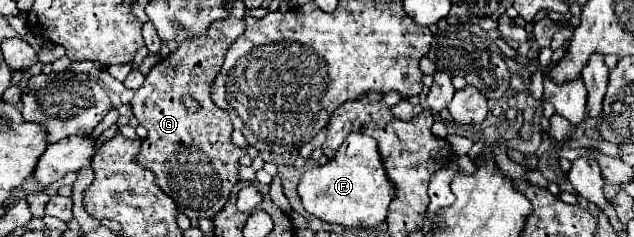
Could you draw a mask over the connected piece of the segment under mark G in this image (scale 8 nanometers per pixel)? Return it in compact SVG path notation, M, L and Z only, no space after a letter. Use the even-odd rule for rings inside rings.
M228 16L224 22L214 22L208 34L188 38L176 52L158 62L132 98L132 112L138 124L148 130L138 160L156 174L156 184L190 220L214 218L214 214L222 210L238 176L238 158L246 154L244 148L232 144L232 122L228 114L210 98L210 86L222 68L224 54L242 32L244 20ZM184 94L200 102L198 114L188 114L182 106L180 98Z

